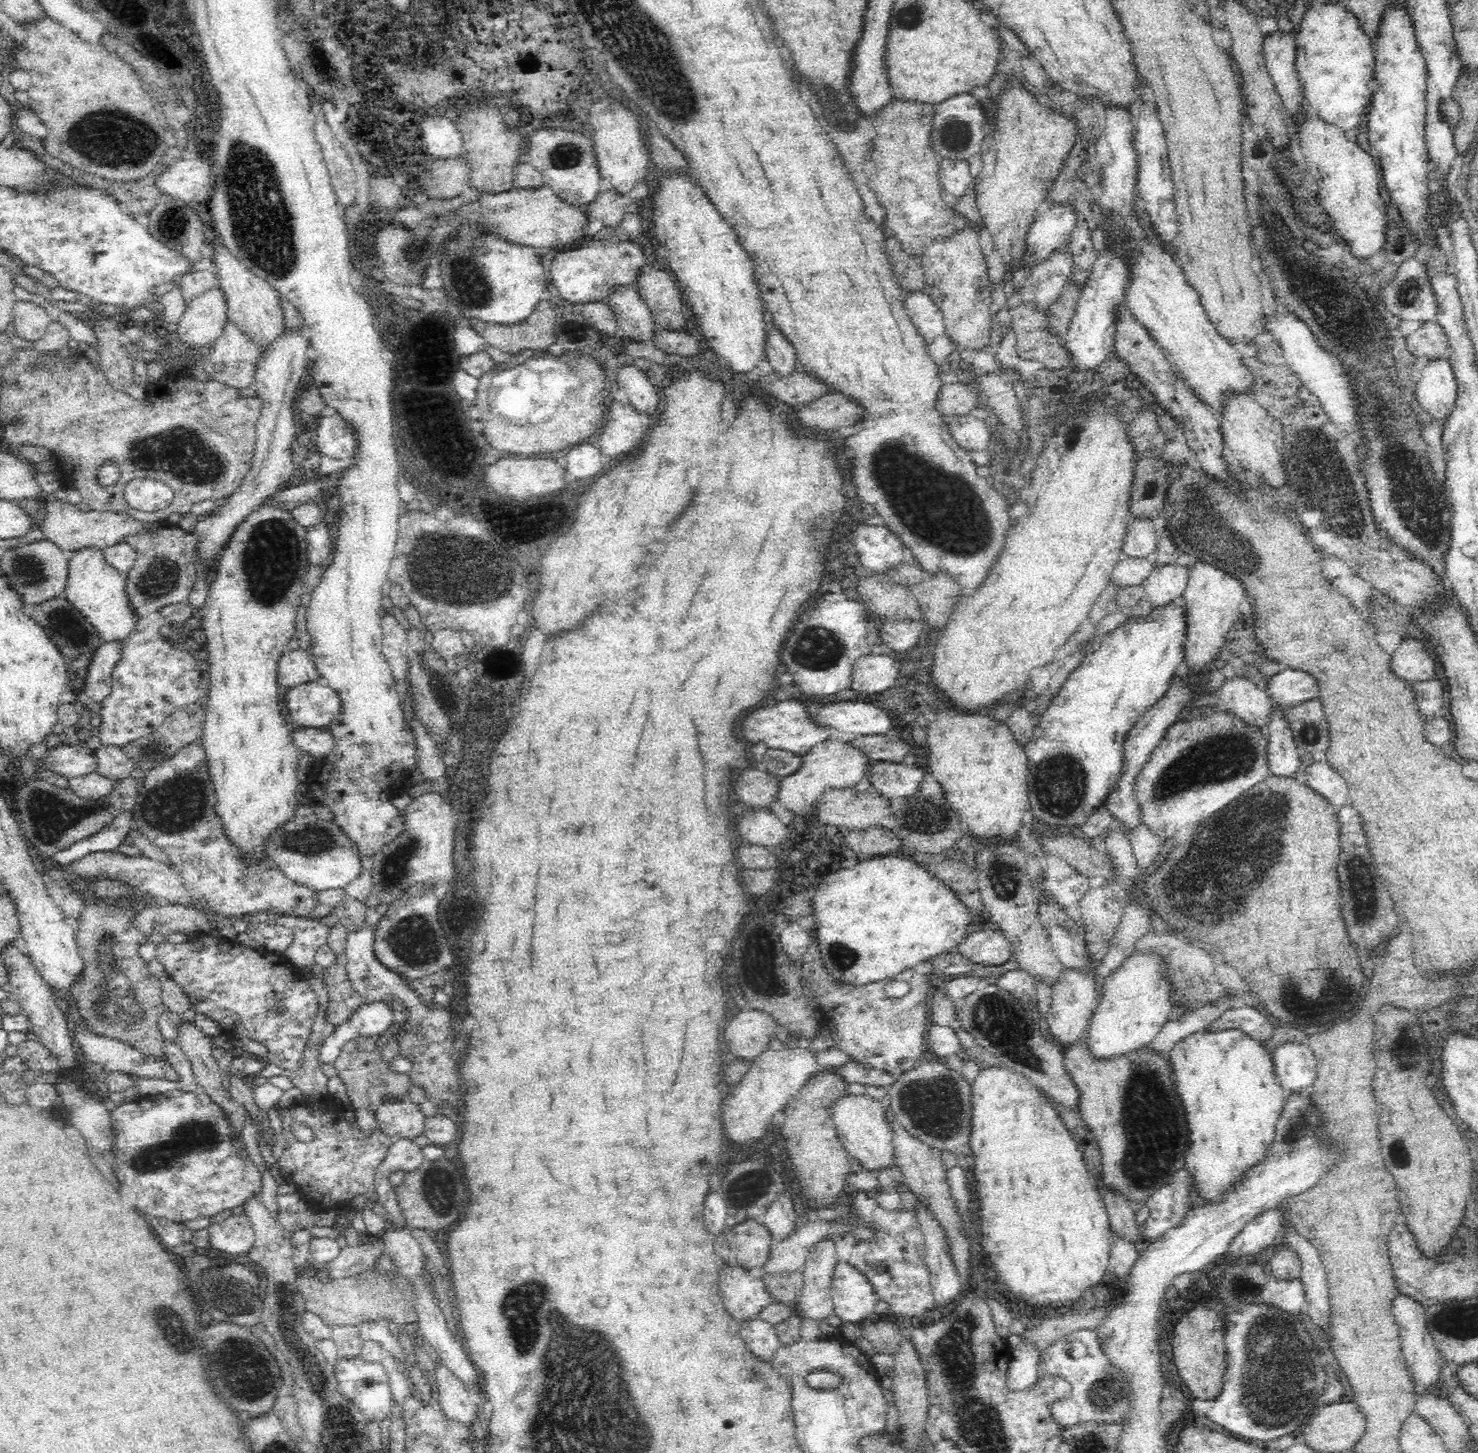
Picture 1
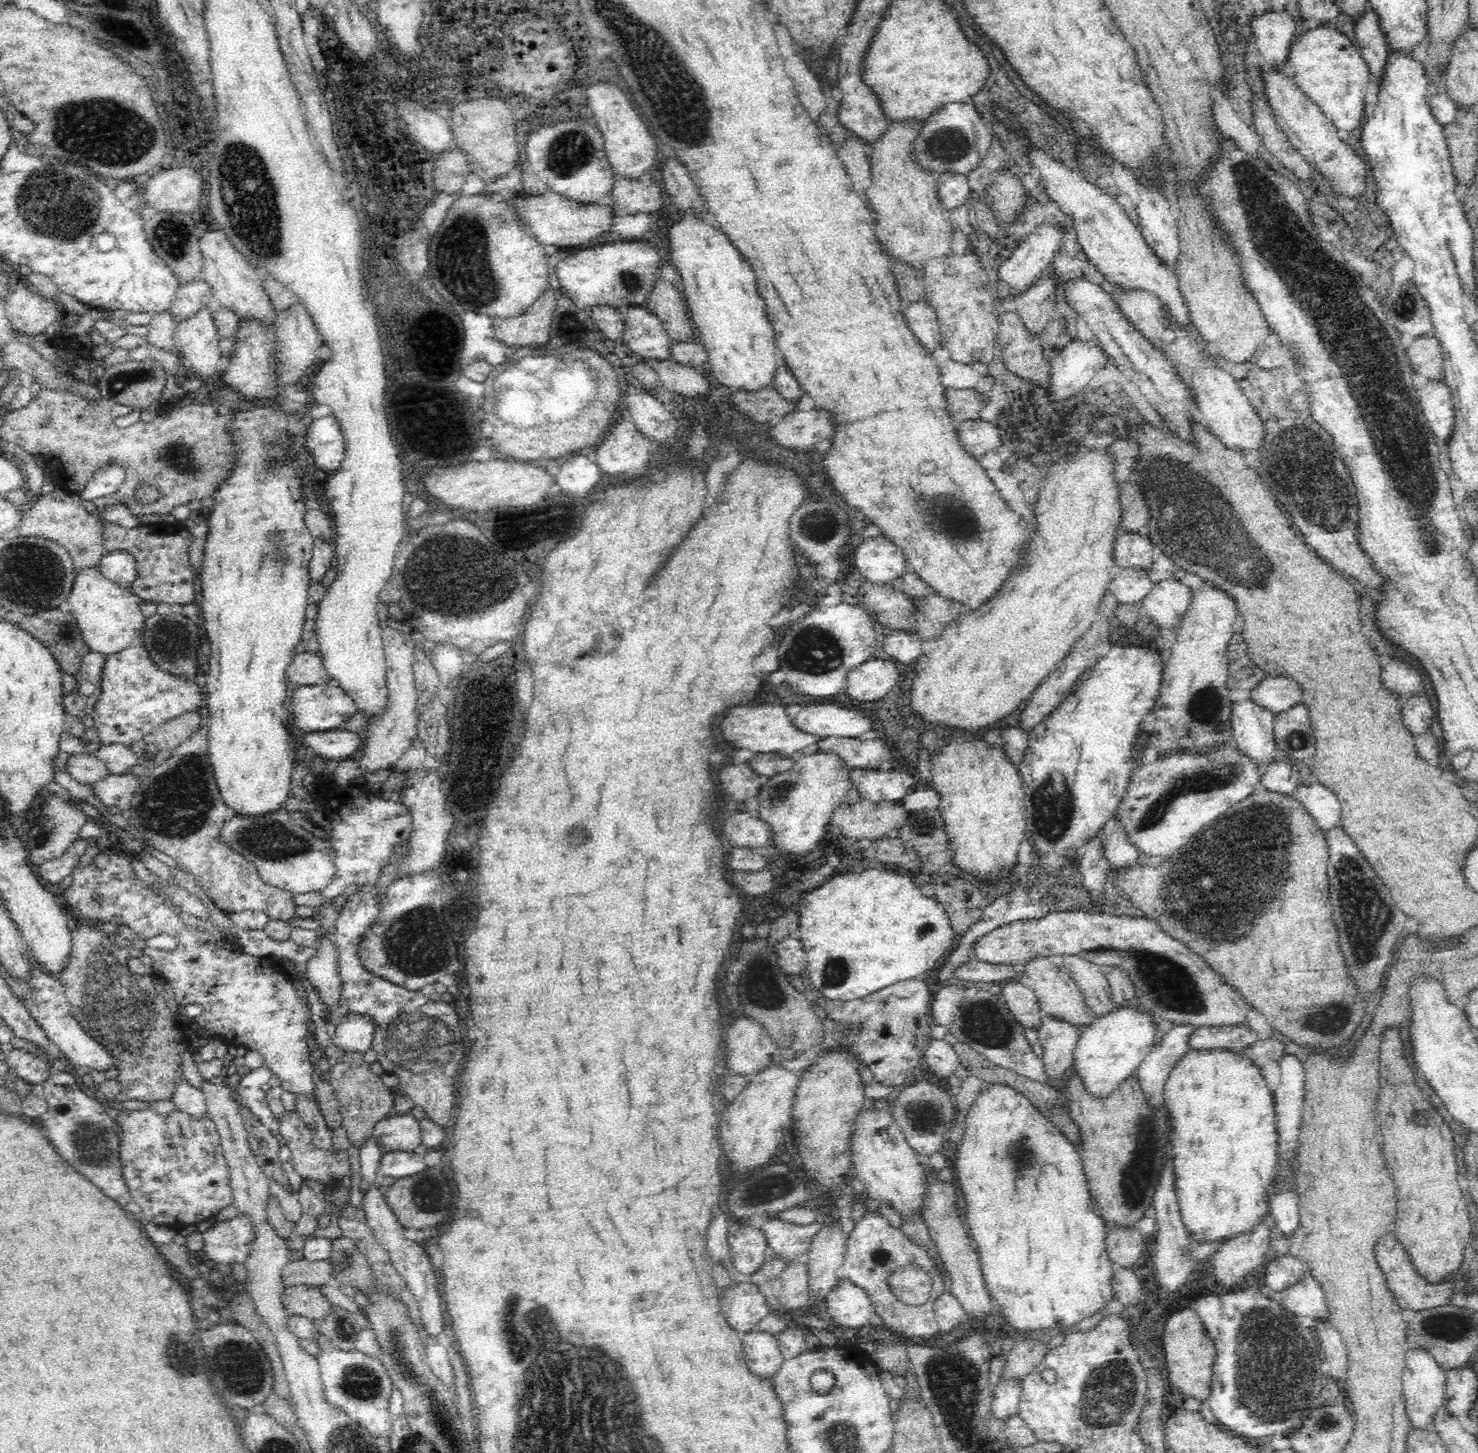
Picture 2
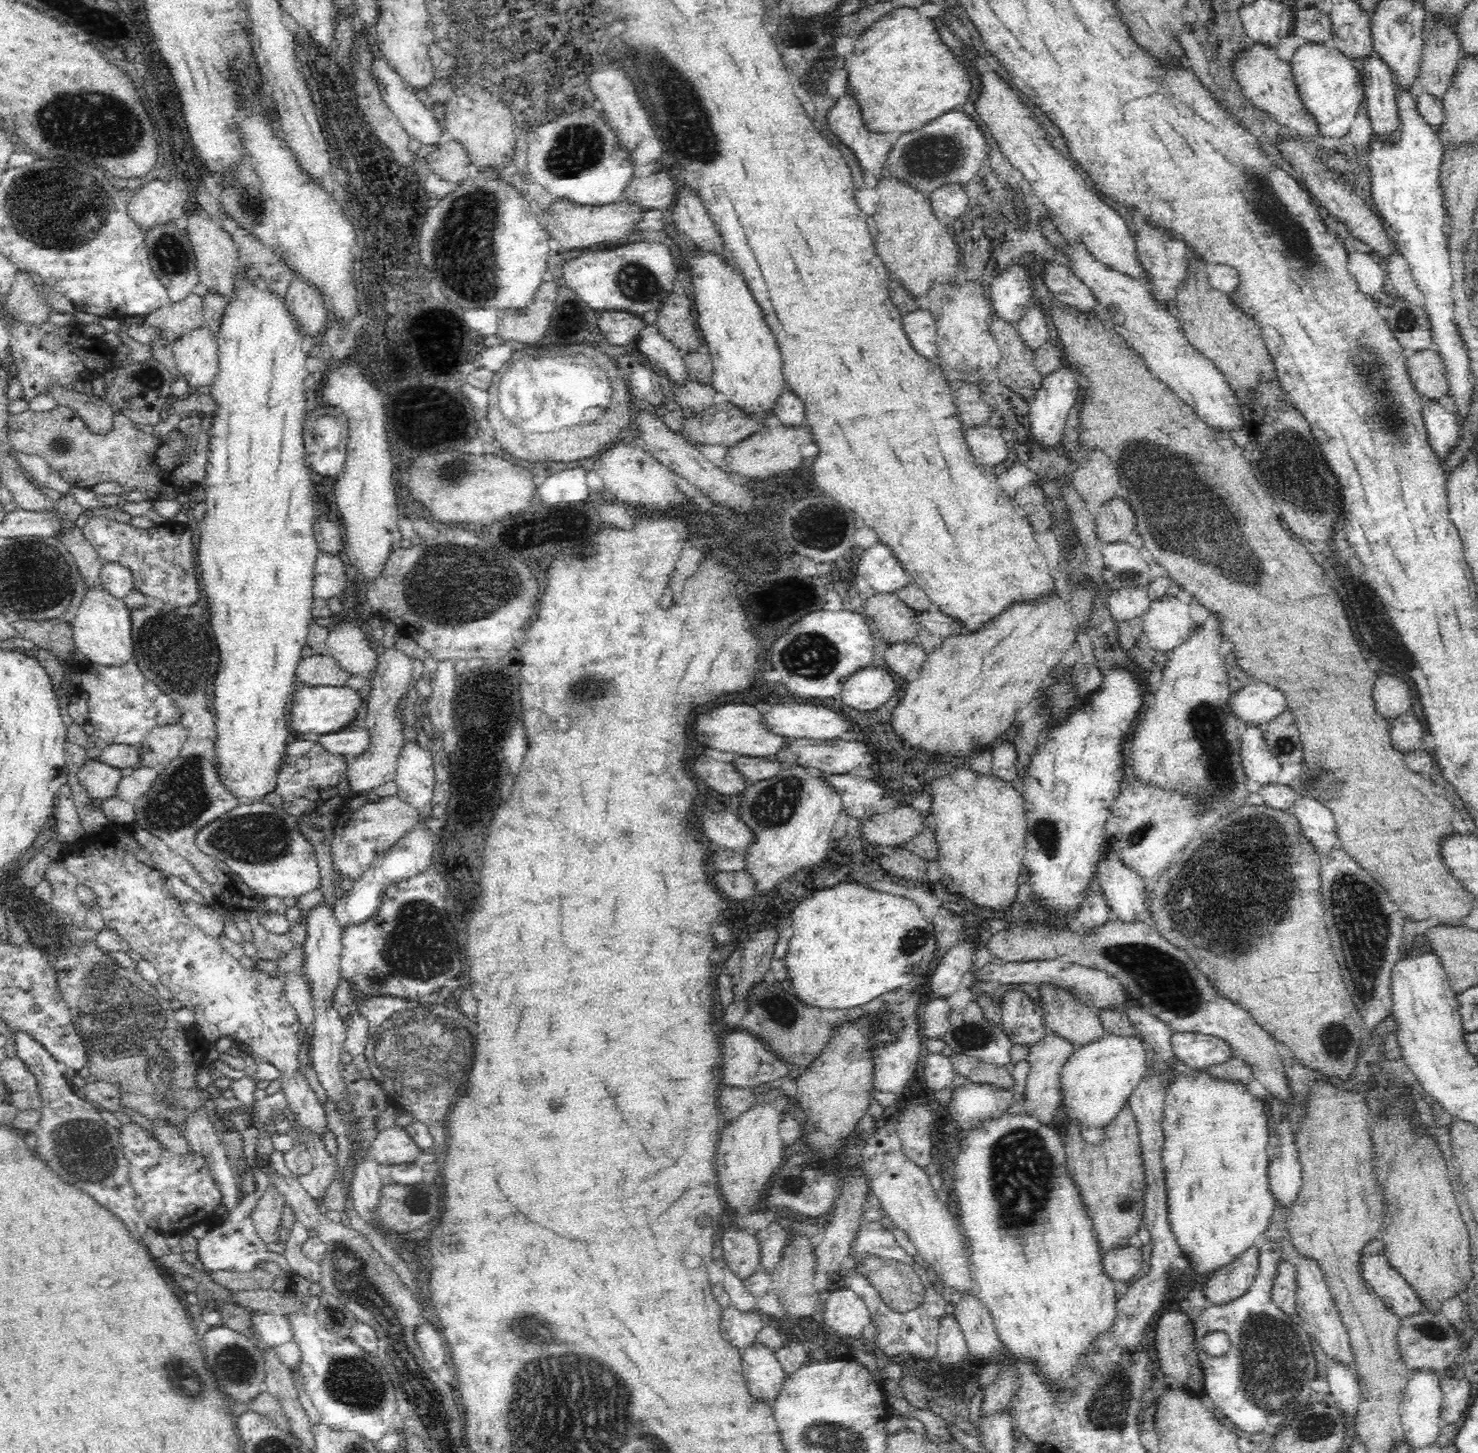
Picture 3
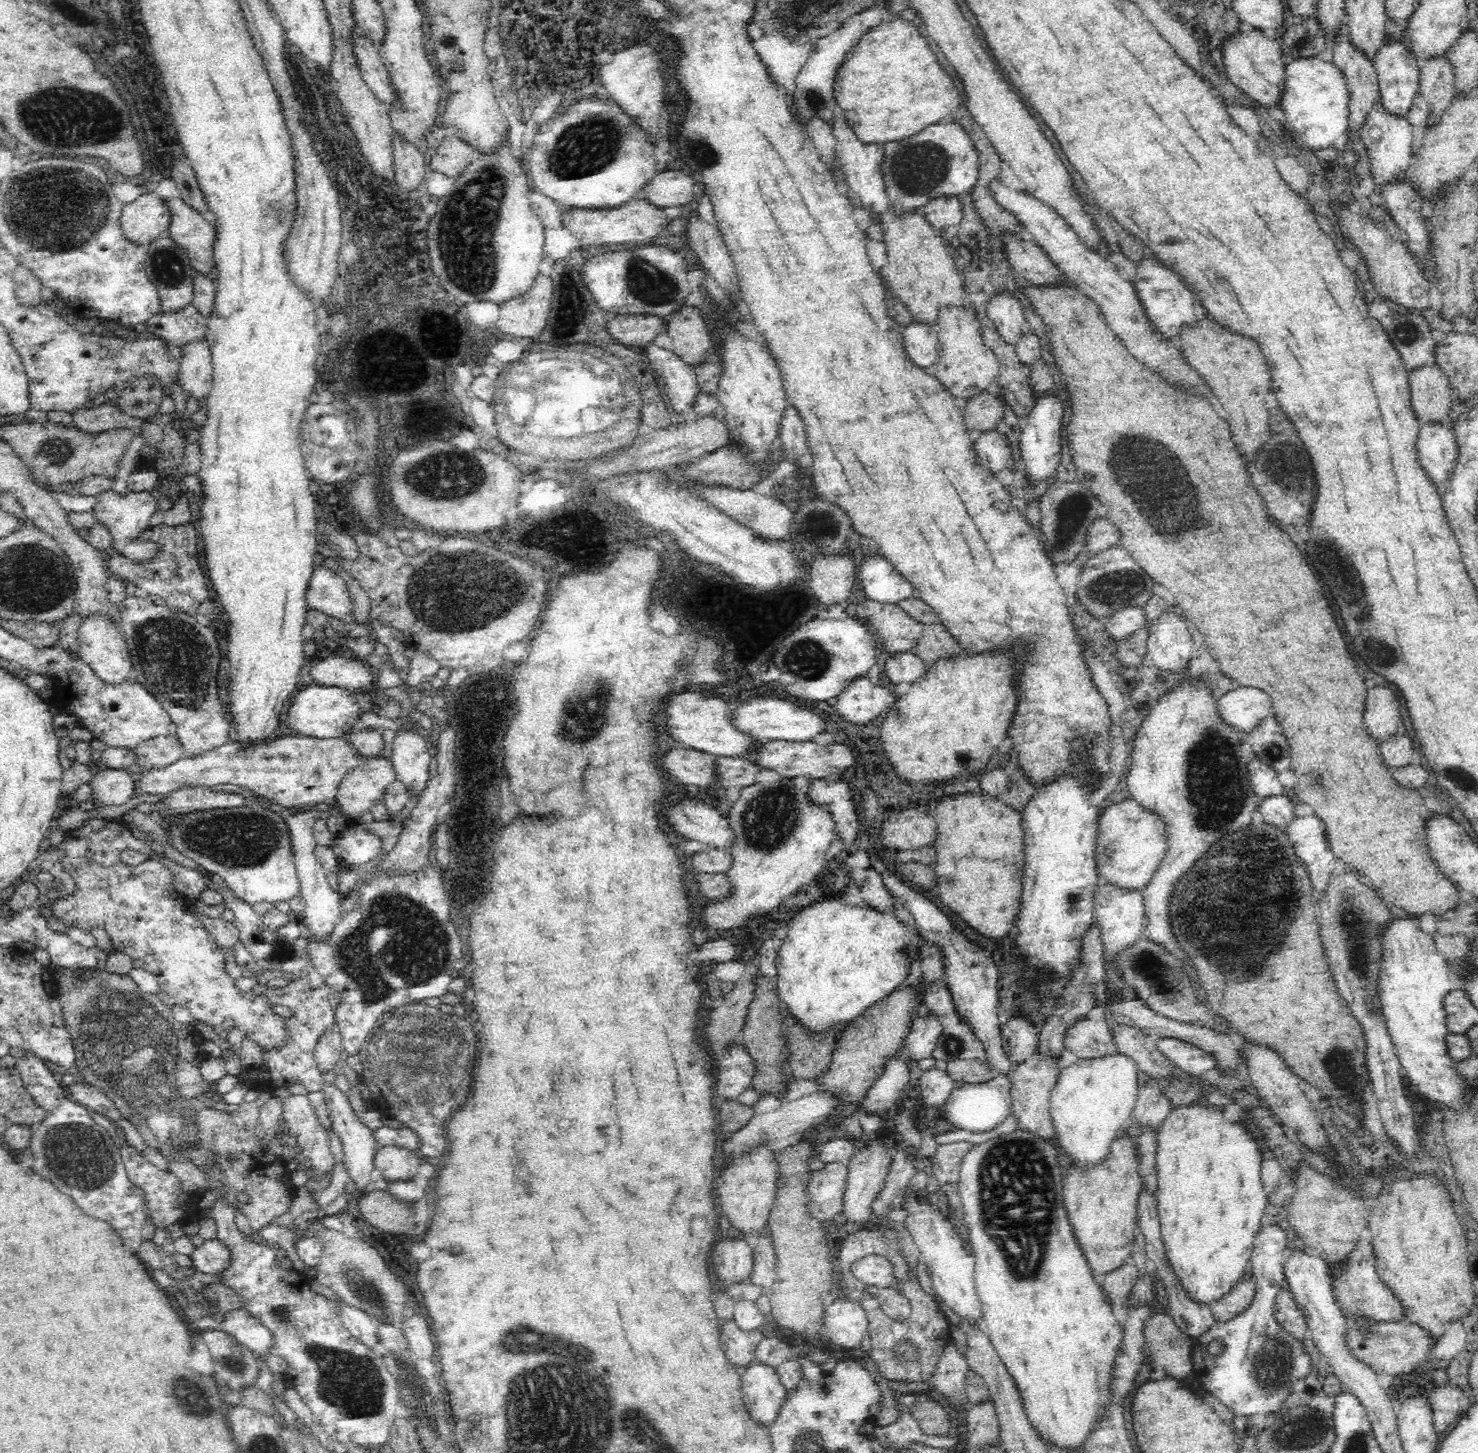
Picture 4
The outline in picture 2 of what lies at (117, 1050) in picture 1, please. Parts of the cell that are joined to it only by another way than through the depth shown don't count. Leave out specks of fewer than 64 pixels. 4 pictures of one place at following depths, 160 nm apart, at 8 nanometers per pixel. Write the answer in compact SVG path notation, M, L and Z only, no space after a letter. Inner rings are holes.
M37 964L32 966L32 984L17 982L17 980L9 978L5 970L4 977L6 977L10 989L14 990L18 998L25 1002L31 1016L41 1026L46 1036L64 1053L63 1059L69 1062L70 1068L84 1066L94 1071L118 1068L121 1064L120 1057L116 1057L107 1046L100 1044L92 1036L89 1036L84 1031L84 1028L75 1020L75 1017L71 1014L73 1007L68 1003L67 996L65 995L64 985L57 977L45 974L45 972L39 969Z

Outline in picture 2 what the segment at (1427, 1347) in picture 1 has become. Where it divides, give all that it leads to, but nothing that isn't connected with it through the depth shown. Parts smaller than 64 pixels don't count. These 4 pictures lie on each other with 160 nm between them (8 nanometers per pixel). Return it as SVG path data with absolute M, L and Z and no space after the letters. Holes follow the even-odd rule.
M1406 1347L1403 1370L1403 1393L1406 1397L1406 1413L1412 1428L1420 1427L1434 1431L1432 1415L1445 1404L1446 1369L1438 1364L1432 1353L1424 1347Z

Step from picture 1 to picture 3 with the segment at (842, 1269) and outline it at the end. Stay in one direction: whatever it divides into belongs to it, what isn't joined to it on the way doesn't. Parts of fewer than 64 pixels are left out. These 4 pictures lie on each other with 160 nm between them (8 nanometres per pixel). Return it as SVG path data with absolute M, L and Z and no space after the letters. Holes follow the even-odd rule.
M841 1284L833 1286L833 1291L825 1300L823 1321L840 1336L859 1338L864 1326L871 1322L870 1309L852 1289Z

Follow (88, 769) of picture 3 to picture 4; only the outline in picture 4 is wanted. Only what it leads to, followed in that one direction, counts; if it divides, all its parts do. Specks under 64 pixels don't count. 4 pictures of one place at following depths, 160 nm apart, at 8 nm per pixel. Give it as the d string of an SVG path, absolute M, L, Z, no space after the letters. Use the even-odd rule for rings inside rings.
M96 765L94 774L88 781L88 784L92 789L91 799L96 798L102 806L124 805L128 803L133 796L134 779L132 779L132 775L126 770Z

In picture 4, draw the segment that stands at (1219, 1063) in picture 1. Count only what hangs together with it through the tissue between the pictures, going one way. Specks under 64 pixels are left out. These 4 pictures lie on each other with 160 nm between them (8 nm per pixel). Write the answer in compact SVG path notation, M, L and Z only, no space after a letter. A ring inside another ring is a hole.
M1202 1099L1174 1105L1159 1126L1156 1170L1157 1209L1162 1239L1174 1273L1184 1281L1193 1300L1214 1302L1223 1297L1251 1266L1256 1236L1264 1228L1268 1195L1262 1185L1262 1154L1258 1136L1242 1120L1224 1118L1224 1105L1204 1103Z

